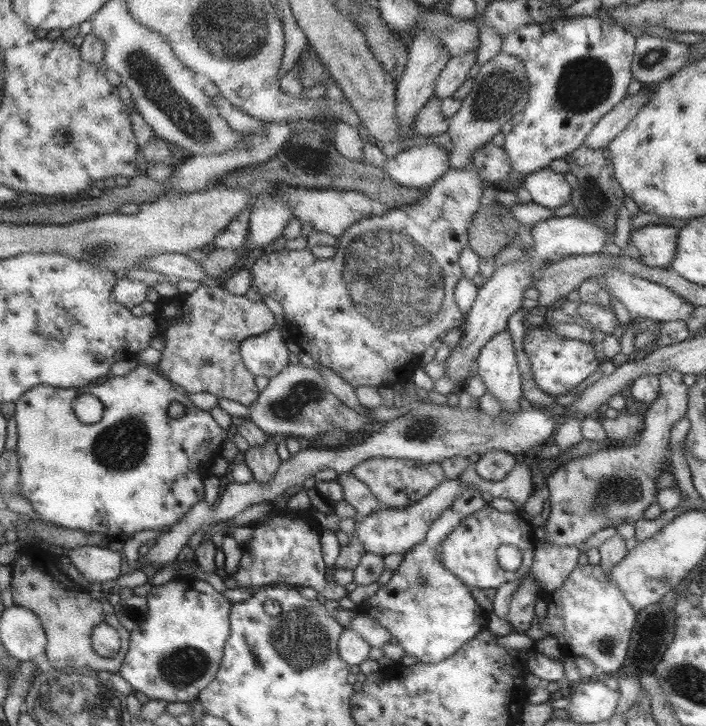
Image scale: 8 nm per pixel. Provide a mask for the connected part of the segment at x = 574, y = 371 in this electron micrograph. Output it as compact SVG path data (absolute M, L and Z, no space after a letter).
M528 326L527 331L523 349L530 359L535 383L540 391L550 396L568 395L580 382L594 374L602 363L598 352L590 344L554 335L545 326Z

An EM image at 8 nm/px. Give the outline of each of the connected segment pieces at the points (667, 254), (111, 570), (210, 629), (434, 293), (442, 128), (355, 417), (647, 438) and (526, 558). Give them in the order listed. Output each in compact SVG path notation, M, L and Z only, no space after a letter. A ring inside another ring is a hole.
M649 224L631 231L631 244L638 248L640 258L636 258L638 262L642 262L644 266L650 268L669 268L676 257L677 242L679 237L679 229L674 226L666 226L660 224Z
M80 546L68 549L68 556L90 584L117 580L126 571L124 555L113 547Z
M187 574L165 584L152 586L147 594L148 618L131 632L129 649L118 673L135 690L152 700L190 702L214 680L218 672L225 640L230 636L229 614L232 602L209 583Z
M470 166L466 169L451 168L443 178L439 178L428 188L427 193L414 204L401 206L400 208L389 209L381 215L369 215L352 223L342 236L339 236L336 246L336 256L329 260L319 260L314 257L307 249L287 250L282 249L279 252L271 249L258 253L254 266L250 268L254 289L264 297L272 297L278 301L284 309L284 317L287 321L288 341L298 345L301 349L310 354L314 361L322 366L331 368L338 376L341 376L354 389L358 386L380 387L383 384L392 384L392 386L401 384L407 386L411 383L411 377L417 366L412 363L416 356L422 355L431 345L437 344L439 336L446 334L452 329L462 329L465 316L460 311L456 301L454 301L454 292L456 284L463 278L463 271L459 264L459 257L462 249L469 246L468 229L473 223L474 214L482 205L482 191L485 189L483 178Z
M432 98L417 112L411 124L416 136L440 136L448 132L451 119L442 113L440 105L441 99Z
M300 362L289 364L278 376L270 378L265 390L258 399L248 406L250 419L267 435L286 434L295 438L302 436L312 439L325 434L333 428L341 428L346 432L373 429L370 422L362 415L345 406L336 396L329 392L327 382L320 371L306 367Z
M677 370L659 375L661 390L646 412L645 427L636 444L638 460L622 460L621 445L614 443L608 449L572 459L548 476L546 486L551 507L543 525L548 544L578 547L603 528L616 528L622 522L635 524L644 518L644 510L656 502L654 478L667 468L673 426L688 411L689 387L682 383L682 377Z
M490 504L482 510L463 518L460 524L442 540L438 546L437 556L441 563L454 576L457 576L468 588L495 588L506 582L514 582L531 572L534 548L537 539L535 526L517 512L504 513L496 511ZM510 544L522 551L522 564L513 571L504 570L498 562L497 550L501 545Z

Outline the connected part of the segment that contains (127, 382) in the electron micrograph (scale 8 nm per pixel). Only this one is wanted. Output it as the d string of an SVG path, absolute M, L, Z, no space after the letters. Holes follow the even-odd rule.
M138 364L137 367L130 371L124 377L113 377L100 384L100 386L82 386L78 388L57 388L55 386L37 385L28 390L15 404L16 413L13 418L17 422L19 439L17 441L16 452L19 456L19 465L21 472L21 480L19 487L22 496L27 498L33 509L38 512L42 519L52 522L57 526L83 530L86 532L96 532L108 538L118 537L119 534L133 536L135 532L141 530L160 530L162 526L175 524L179 518L183 517L193 504L201 501L204 496L203 480L210 474L210 466L213 460L221 456L221 448L224 442L230 440L228 431L224 430L210 414L208 409L196 406L188 398L188 393L171 383L166 377L162 376L155 366L146 364ZM77 394L92 394L96 396L104 406L103 417L96 424L84 424L80 419L76 418L74 412L74 400ZM173 403L179 403L186 407L186 413L181 419L172 419L168 417L168 407Z

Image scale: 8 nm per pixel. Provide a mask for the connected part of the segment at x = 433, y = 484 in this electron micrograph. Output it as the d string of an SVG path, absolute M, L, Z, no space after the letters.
M374 457L363 460L351 473L375 494L382 507L404 508L417 503L446 480L441 463L426 464L420 460Z

